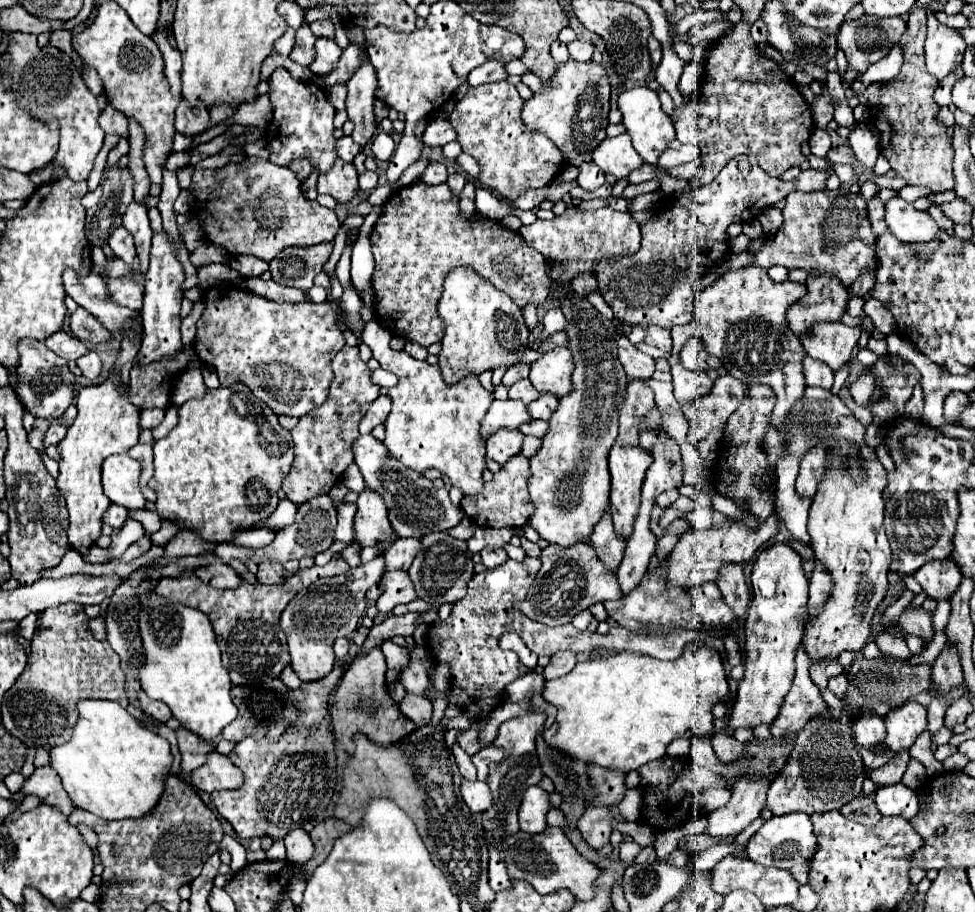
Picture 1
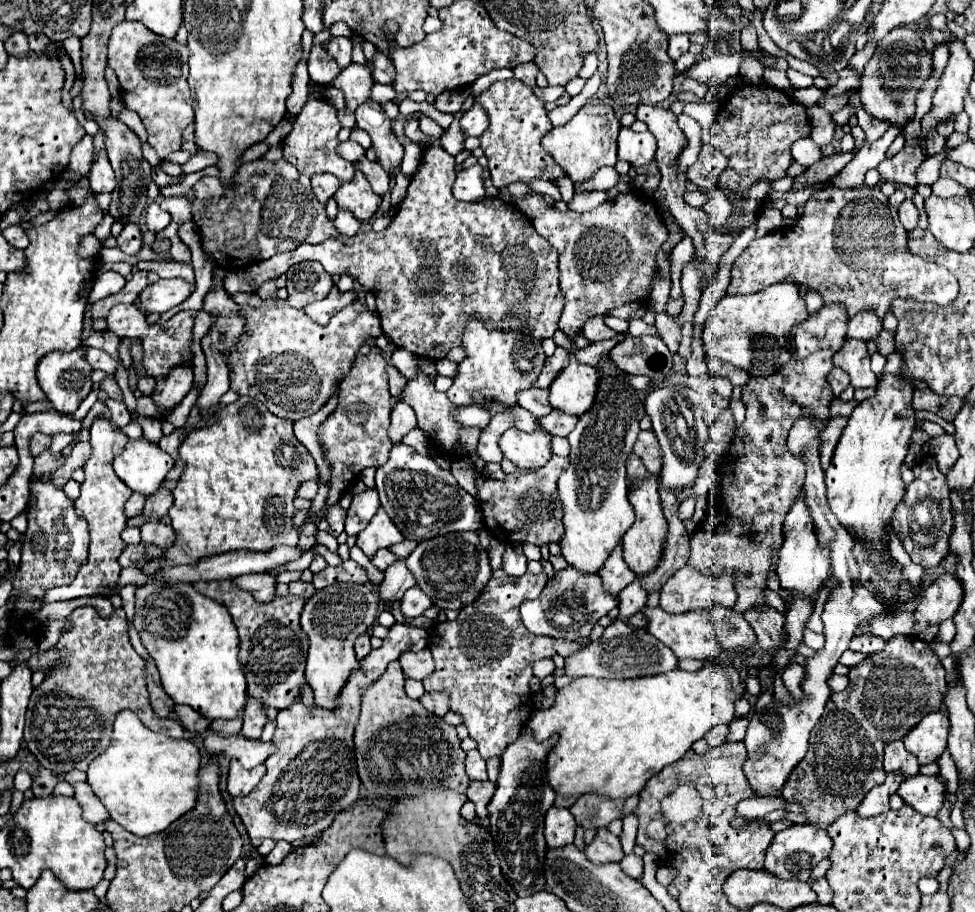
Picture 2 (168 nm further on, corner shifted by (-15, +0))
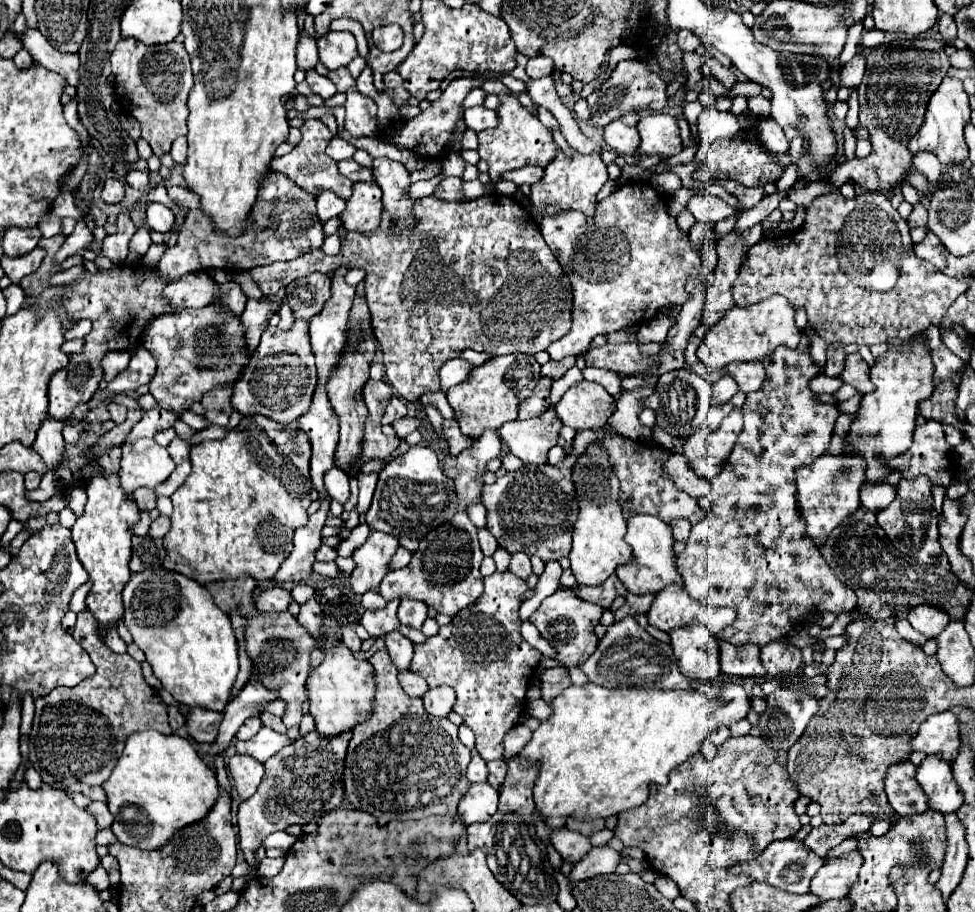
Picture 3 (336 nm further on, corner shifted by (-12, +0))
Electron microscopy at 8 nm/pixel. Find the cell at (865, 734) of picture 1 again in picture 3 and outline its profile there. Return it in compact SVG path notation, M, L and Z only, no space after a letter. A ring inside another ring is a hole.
M909 759L889 765L885 777L885 793L891 807L897 809L899 815L923 813L929 809L925 793L921 793L921 787L915 781L915 765Z

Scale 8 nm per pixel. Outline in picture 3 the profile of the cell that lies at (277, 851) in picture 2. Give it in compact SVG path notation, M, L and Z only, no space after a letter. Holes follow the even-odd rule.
M283 855L277 857L277 859L265 857L265 859L259 863L259 871L257 871L257 873L259 873L261 877L273 877L273 875L277 875L277 873L281 871L283 863L285 863L285 857L283 857Z

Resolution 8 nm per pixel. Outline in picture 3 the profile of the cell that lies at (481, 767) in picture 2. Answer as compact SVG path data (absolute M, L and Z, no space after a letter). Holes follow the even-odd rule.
M473 755L471 757L471 763L467 767L467 779L473 783L473 781L487 781L487 765L485 761L479 757L479 755Z

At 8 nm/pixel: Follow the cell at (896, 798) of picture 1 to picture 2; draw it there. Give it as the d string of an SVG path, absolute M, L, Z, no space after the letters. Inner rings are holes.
M914 775L902 781L898 795L906 805L914 807L922 815L936 815L946 799L946 787L940 775Z

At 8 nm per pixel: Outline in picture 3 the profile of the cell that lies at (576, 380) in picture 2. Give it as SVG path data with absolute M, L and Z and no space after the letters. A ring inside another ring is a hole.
M581 381L565 391L565 395L555 405L557 417L563 425L577 431L601 429L615 409L613 397L593 381Z

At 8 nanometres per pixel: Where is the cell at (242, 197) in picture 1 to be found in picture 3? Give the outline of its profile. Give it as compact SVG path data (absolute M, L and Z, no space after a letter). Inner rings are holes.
M269 169L265 177L261 177L257 201L245 221L243 233L237 237L223 233L213 223L213 219L201 209L199 195L189 187L169 185L167 193L179 207L187 209L187 219L179 231L177 245L165 249L161 261L155 267L155 273L167 281L177 281L181 275L193 271L207 271L207 269L247 271L259 265L297 259L301 253L321 247L325 239L323 223L315 213L315 197L311 197L311 193L307 193L289 177L285 177L285 173L273 169Z

